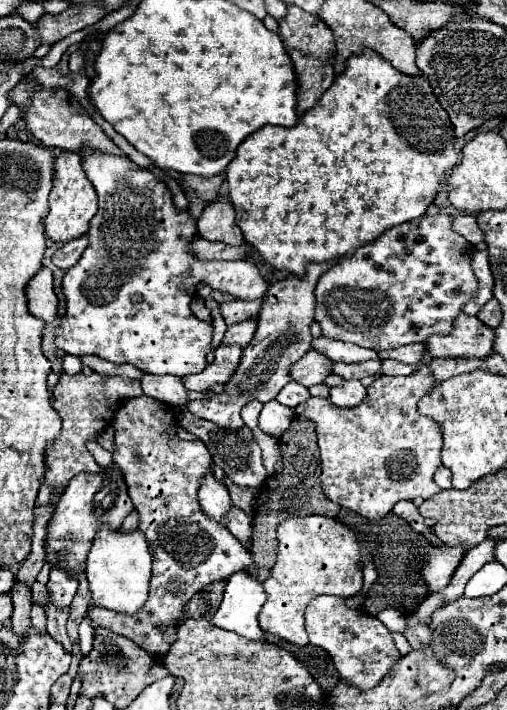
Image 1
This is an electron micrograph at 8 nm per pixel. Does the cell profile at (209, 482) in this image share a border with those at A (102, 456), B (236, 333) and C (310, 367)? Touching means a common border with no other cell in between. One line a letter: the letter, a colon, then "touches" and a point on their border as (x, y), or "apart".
A: apart
B: apart
C: apart

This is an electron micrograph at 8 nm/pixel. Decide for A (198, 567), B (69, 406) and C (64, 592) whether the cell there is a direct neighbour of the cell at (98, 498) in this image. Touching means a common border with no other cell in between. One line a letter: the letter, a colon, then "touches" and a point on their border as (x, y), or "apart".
A: touches (126, 483)
B: touches (81, 473)
C: touches (64, 568)

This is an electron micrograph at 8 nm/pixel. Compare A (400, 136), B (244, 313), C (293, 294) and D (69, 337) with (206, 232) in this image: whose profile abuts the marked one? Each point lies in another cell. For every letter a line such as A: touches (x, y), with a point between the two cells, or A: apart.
A: touches (235, 216)
B: apart
C: apart
D: touches (197, 228)

